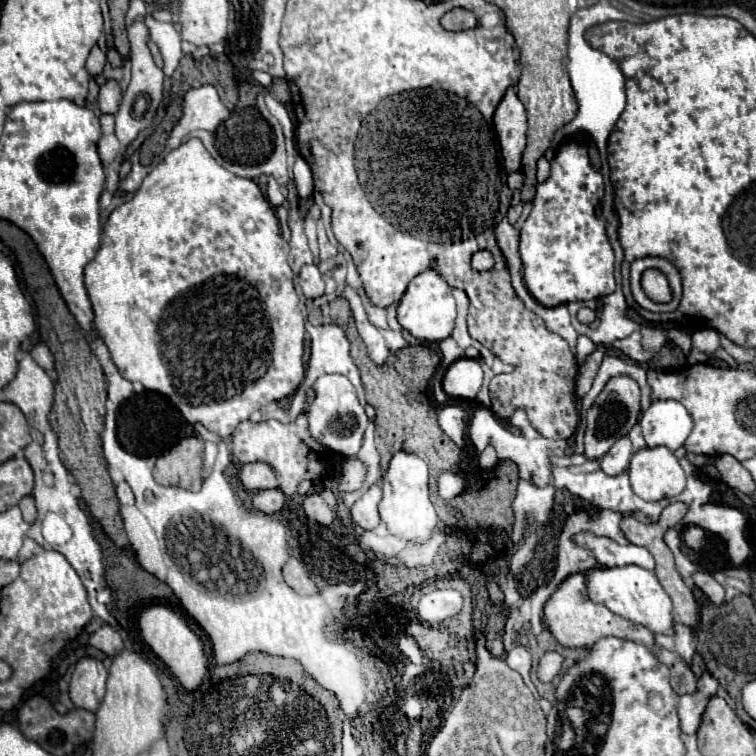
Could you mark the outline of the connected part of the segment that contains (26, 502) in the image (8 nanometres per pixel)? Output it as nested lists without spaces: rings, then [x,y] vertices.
[[[24,496],[24,498],[18,502],[18,508],[22,510],[22,516],[24,516],[24,520],[28,520],[30,524],[36,520],[36,506],[34,506],[34,500],[32,500],[32,496]]]

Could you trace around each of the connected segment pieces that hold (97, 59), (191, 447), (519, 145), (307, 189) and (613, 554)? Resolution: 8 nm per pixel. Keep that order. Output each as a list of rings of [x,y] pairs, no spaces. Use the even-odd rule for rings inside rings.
[[[94,46],[94,48],[92,48],[92,52],[90,52],[90,56],[88,56],[88,62],[86,62],[88,72],[90,72],[92,76],[102,74],[104,64],[106,64],[106,54],[104,54],[98,46]]]
[[[198,436],[184,438],[170,452],[156,460],[154,480],[164,486],[182,486],[198,492],[202,488],[204,440]]]
[[[508,88],[506,96],[498,104],[494,112],[494,128],[498,134],[506,172],[518,172],[526,146],[526,110],[518,100],[514,88]]]
[[[296,158],[296,164],[294,164],[294,182],[298,186],[298,196],[300,198],[310,196],[310,192],[312,192],[312,170],[306,164],[304,158]]]
[[[588,530],[574,534],[572,542],[586,548],[588,552],[592,552],[594,558],[598,560],[598,564],[602,564],[602,566],[612,568],[612,566],[636,564],[636,566],[642,566],[646,570],[654,570],[654,558],[642,546],[636,546],[636,544],[620,546],[618,542],[614,542],[610,538],[596,536],[596,534],[588,532]]]

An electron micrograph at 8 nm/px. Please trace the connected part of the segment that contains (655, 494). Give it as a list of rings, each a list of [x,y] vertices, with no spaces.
[[[666,446],[634,452],[628,474],[632,490],[648,502],[674,498],[686,488],[684,470],[674,452]]]

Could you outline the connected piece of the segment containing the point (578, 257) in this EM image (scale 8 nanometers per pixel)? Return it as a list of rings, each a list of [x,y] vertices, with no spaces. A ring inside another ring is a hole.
[[[578,142],[562,144],[550,166],[550,178],[536,186],[532,212],[520,230],[518,250],[524,266],[524,282],[530,294],[546,308],[603,298],[602,320],[596,330],[588,330],[588,326],[578,324],[576,314],[572,314],[572,324],[578,334],[588,336],[594,344],[612,344],[614,340],[630,336],[640,326],[632,324],[624,316],[628,306],[622,291],[621,264],[624,254],[618,242],[618,226],[608,230],[608,242],[608,220],[598,214],[598,202],[604,196],[604,178],[592,168],[586,146]]]

